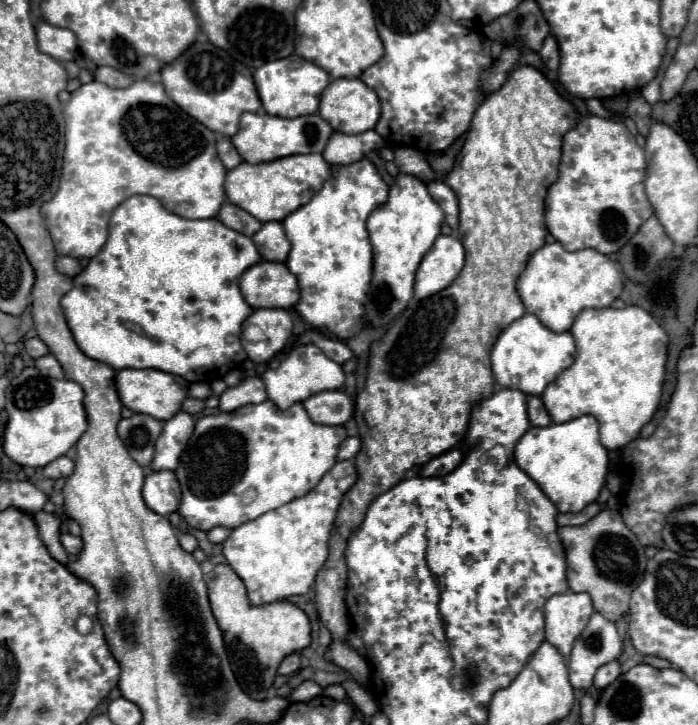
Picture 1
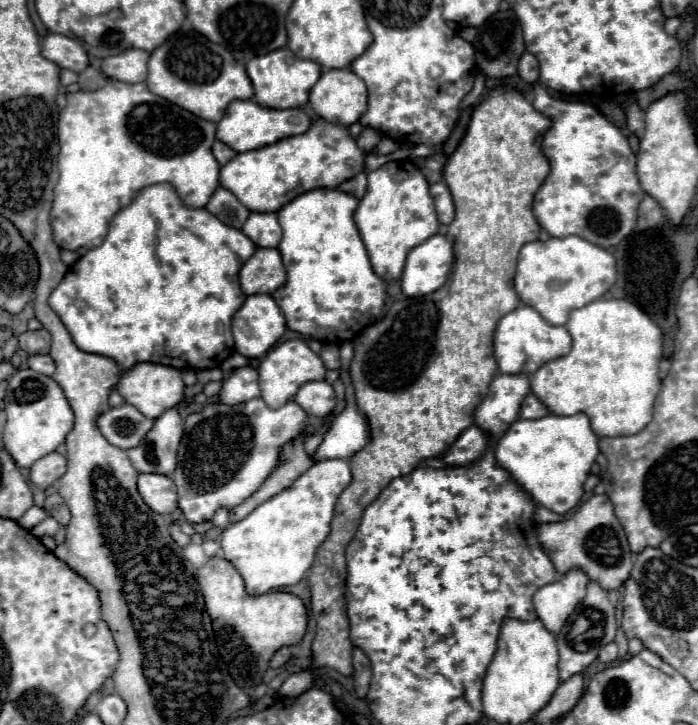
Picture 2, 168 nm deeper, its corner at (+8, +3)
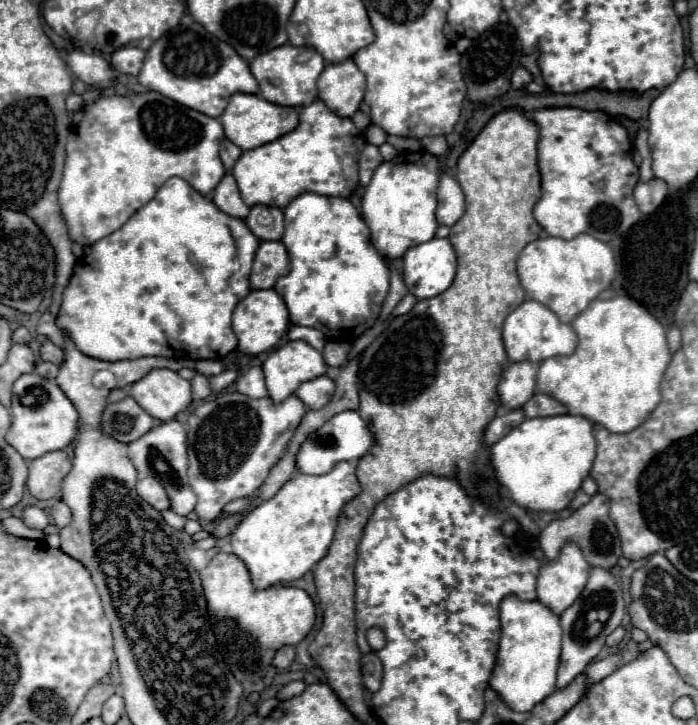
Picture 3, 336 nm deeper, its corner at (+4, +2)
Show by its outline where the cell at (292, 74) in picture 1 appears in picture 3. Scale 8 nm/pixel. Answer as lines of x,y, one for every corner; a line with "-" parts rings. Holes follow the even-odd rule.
284,44
276,50
268,50
256,56
250,62
250,70
260,84
260,94
264,100
276,102
280,106
302,108
316,100
316,80
324,70
324,58
314,48
296,48
292,44

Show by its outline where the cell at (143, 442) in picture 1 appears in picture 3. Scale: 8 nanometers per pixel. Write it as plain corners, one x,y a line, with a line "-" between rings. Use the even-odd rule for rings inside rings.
126,396
124,400
120,400
116,404
108,404
104,408
102,422
104,422
104,430
112,438
116,438
124,444
130,444
136,438
142,438
156,424
154,418
148,416
136,404
136,400
132,396

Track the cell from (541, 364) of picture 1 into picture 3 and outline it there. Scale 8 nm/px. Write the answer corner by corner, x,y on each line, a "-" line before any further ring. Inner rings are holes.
536,300
522,302
506,318
504,330
502,330
502,340
504,340
504,348
506,348
510,362
524,362
524,360
542,362
544,358
572,354
578,344
578,338
576,338
576,332
572,330
572,326
560,322
552,310
548,310
546,306
542,306

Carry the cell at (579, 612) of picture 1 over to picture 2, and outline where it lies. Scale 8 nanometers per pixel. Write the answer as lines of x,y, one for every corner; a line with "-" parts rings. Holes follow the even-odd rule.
570,569
558,581
540,587
534,593
536,615
544,621
544,627
558,633
568,619
568,613
584,599
588,577
580,569

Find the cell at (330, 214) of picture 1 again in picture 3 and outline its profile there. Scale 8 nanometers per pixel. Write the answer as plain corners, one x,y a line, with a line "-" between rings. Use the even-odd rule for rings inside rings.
300,194
300,198
294,198
286,208
284,208
284,236
282,236
282,242
288,250
288,256
290,256
290,274
288,276
282,276
278,278
274,290
284,298
286,306
288,306
288,312
290,312
290,322
294,326
310,326
310,328
316,328
320,330
328,340
336,340
336,342
354,342
358,336
362,336
368,328
374,326
374,322
378,320
380,316
380,310
382,310
382,304
384,304
384,298
388,296
388,290
390,290
390,270
388,270
388,264
384,262
384,258
374,250
374,246
370,244
370,230
366,226
366,222
360,218
356,206
348,200
348,198
324,198
322,194

